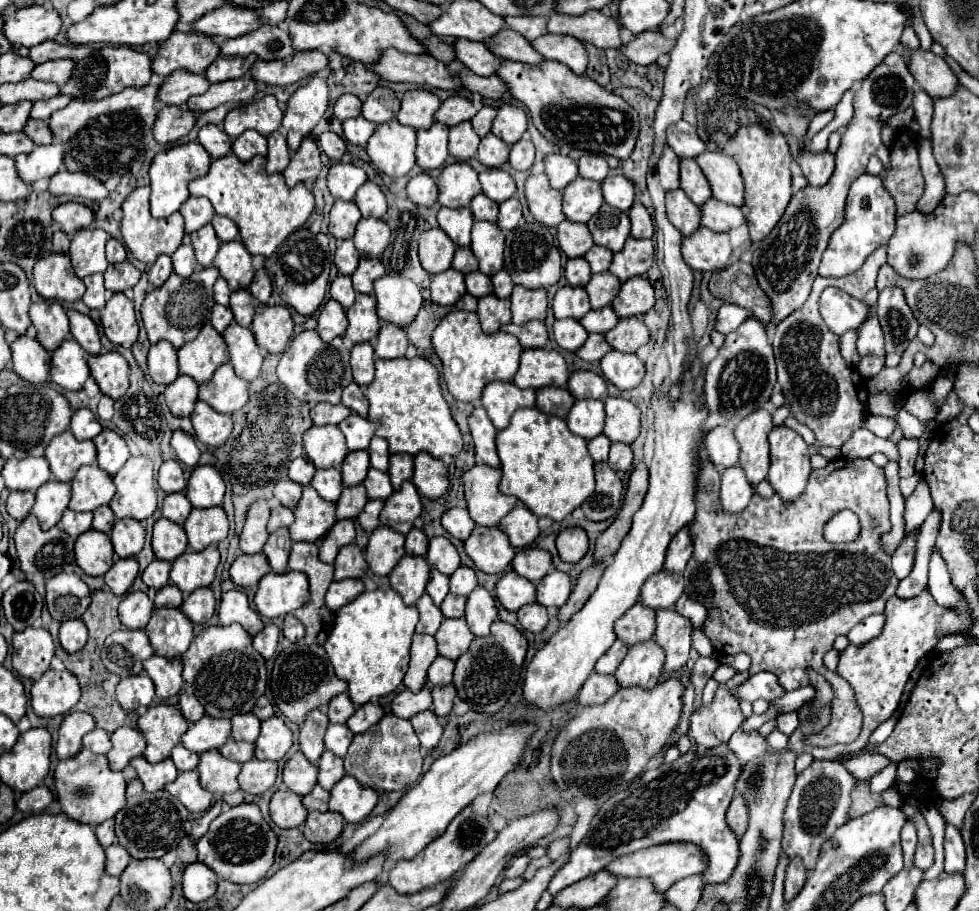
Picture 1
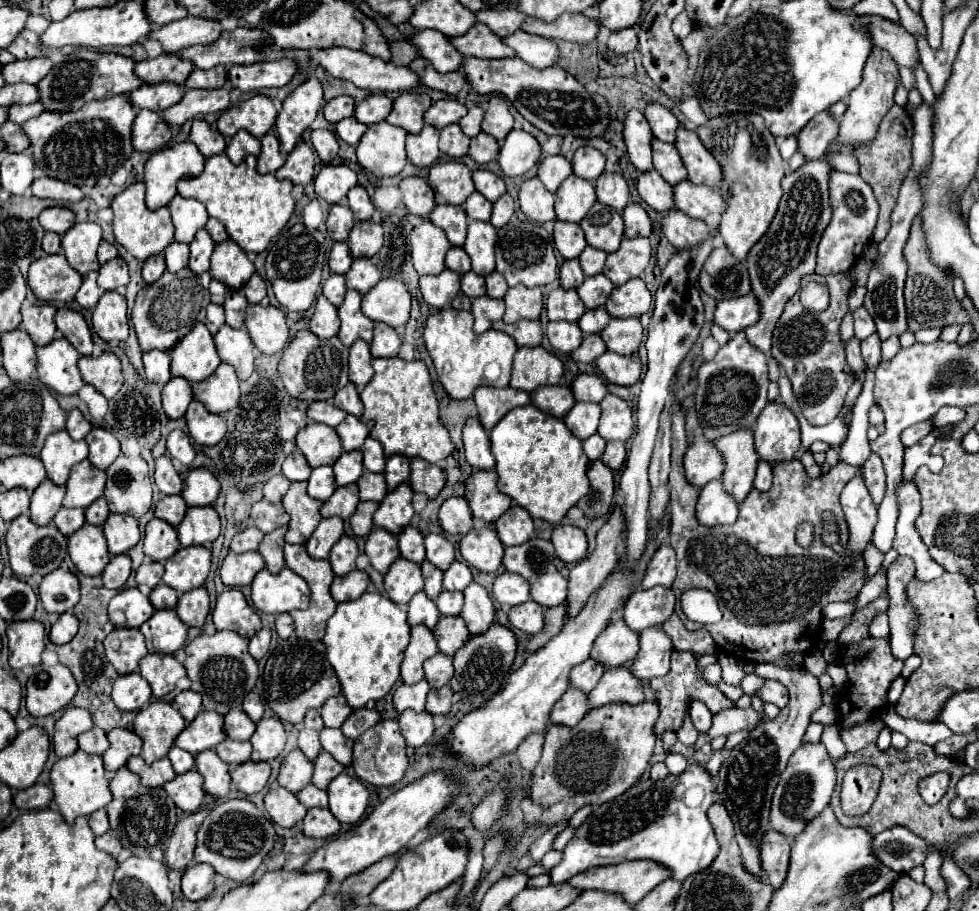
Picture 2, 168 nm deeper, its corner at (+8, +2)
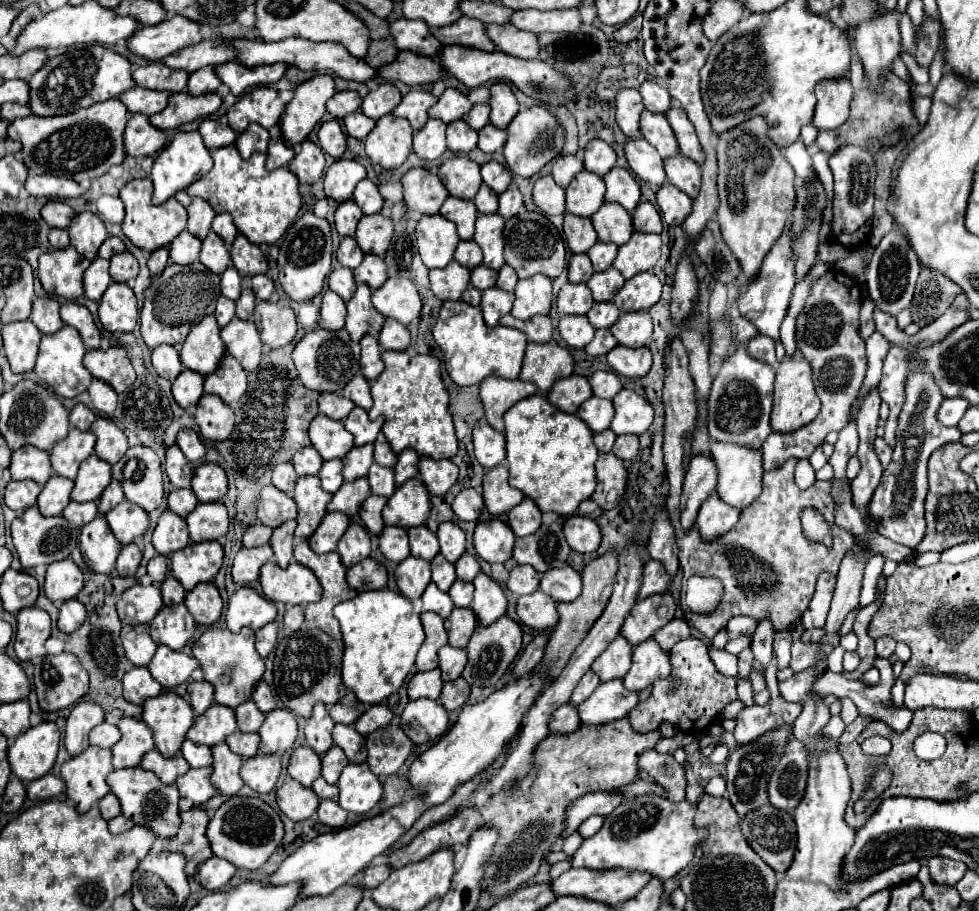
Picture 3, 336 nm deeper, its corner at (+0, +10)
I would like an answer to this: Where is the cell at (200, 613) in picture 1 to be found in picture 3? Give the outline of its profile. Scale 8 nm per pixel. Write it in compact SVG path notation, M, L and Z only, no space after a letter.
M200 582L186 594L186 608L198 624L214 624L222 614L222 598L214 582Z

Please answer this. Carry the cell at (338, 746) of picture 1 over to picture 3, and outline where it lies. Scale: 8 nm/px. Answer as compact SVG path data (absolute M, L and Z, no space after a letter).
M336 724L334 732L332 732L334 742L344 750L344 754L348 756L350 762L360 764L366 762L366 750L364 750L364 736L360 736L354 726L348 724Z

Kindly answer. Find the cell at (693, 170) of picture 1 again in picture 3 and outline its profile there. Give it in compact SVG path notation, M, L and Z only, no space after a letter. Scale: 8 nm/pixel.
M646 110L642 114L640 128L644 138L660 152L662 158L672 158L672 154L680 152L680 148L676 146L676 136L672 134L672 128L662 114L652 114Z

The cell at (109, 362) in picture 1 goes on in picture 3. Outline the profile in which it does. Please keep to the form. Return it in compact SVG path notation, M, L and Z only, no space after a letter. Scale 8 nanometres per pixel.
M112 346L108 350L88 350L84 354L84 366L94 378L104 380L118 394L126 392L136 378L136 372L122 346Z

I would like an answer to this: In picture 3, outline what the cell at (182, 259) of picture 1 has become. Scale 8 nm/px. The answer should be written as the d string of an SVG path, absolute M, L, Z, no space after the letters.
M184 230L182 234L178 234L172 242L170 242L170 260L174 264L192 264L198 260L198 252L200 252L200 240L192 234L188 234L188 230Z

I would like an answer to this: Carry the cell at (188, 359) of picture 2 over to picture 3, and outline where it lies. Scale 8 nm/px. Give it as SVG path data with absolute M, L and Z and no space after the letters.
M208 316L196 324L180 350L180 360L188 370L208 376L216 370L226 354L226 346L220 338L220 328L214 316Z

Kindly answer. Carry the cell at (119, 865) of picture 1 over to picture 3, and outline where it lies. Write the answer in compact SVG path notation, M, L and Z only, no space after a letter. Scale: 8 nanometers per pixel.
M116 816L116 818L112 818L112 820L108 822L108 830L110 830L112 834L122 834L122 832L128 832L132 826L134 826L134 824L132 824L130 820L126 820L124 816Z

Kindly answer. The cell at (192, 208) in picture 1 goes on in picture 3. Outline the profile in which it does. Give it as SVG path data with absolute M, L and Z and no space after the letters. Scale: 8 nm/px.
M184 190L176 194L176 200L188 212L188 232L194 234L196 238L204 240L206 234L210 232L214 216L216 216L216 212L212 210L212 206L206 200L198 198L198 196L188 196Z

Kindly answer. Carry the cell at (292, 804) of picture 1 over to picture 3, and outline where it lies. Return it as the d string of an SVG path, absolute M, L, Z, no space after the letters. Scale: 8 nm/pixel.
M296 780L282 784L276 790L276 800L278 800L280 810L294 822L308 820L316 812L318 802L320 802L318 796L310 788L304 788Z

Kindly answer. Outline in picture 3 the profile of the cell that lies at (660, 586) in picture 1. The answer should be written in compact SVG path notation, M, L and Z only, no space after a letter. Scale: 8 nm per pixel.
M668 594L648 596L644 600L638 600L636 606L630 610L630 614L628 614L628 618L626 618L620 634L632 646L636 646L636 644L652 638L658 628L662 628L664 624L668 624L674 618L676 608L678 608L678 604L676 604L674 598L670 598L672 602L668 600L668 608L658 608L656 606L658 600L666 600L666 598L668 598Z

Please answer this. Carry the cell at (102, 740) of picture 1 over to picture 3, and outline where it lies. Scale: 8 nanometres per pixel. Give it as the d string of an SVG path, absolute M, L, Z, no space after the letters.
M102 722L90 732L90 744L100 748L112 748L118 740L120 740L120 730L108 722Z

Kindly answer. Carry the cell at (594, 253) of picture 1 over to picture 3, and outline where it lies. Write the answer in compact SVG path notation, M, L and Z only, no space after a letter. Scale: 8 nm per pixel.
M596 242L596 246L592 246L592 250L588 250L588 256L594 264L596 272L602 272L606 268L612 266L614 258L616 258L618 246L616 244L606 244L606 242Z

